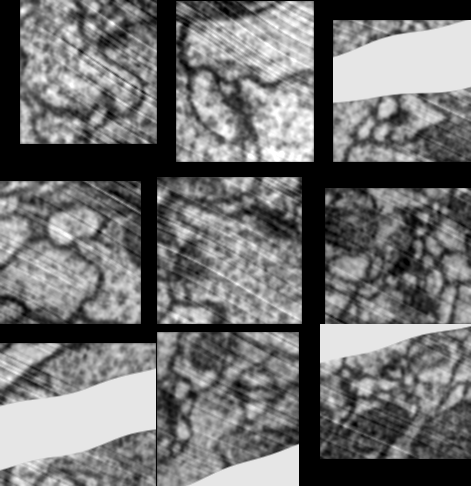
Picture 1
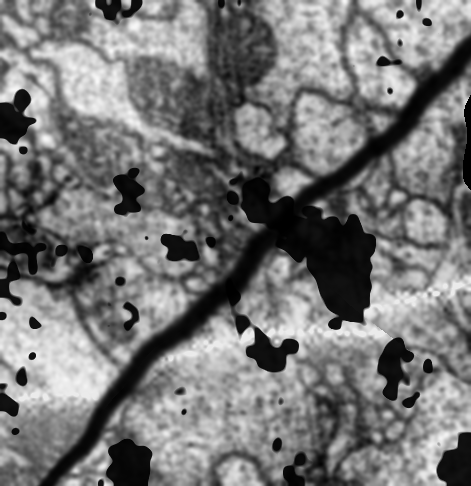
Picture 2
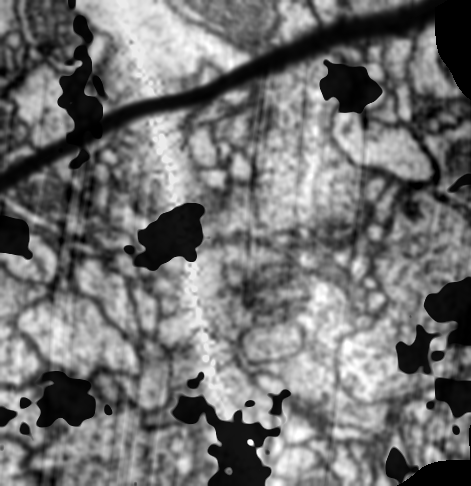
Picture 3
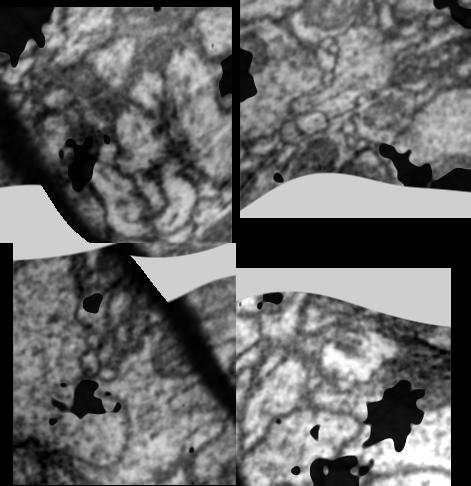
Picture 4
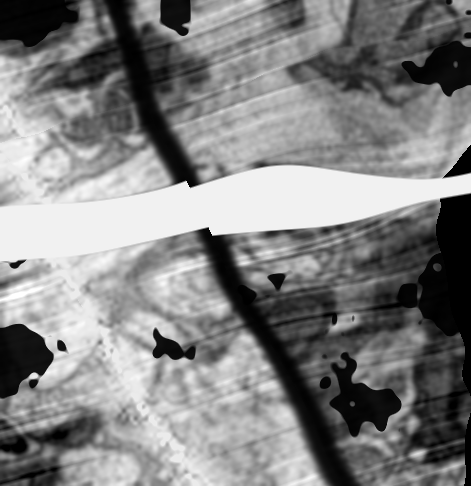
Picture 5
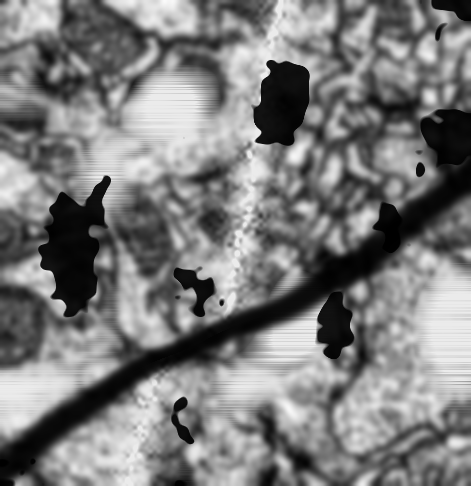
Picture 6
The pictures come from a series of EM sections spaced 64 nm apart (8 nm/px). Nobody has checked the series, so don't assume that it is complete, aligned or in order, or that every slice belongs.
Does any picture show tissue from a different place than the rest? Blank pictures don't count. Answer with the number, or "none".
5

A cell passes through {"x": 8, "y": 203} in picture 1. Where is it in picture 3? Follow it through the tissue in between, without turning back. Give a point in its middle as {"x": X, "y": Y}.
{"x": 122, "y": 262}

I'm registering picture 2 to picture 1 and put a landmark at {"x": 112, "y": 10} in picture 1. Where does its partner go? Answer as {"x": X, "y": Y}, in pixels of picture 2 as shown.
{"x": 371, "y": 425}

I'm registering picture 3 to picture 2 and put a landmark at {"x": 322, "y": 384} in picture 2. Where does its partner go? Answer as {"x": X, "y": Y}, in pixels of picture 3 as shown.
{"x": 308, "y": 248}

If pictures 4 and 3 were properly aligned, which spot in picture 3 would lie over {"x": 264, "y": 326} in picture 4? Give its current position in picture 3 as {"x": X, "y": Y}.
{"x": 104, "y": 218}

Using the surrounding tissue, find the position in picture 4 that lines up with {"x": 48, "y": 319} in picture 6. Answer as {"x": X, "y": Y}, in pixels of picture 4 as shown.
{"x": 381, "y": 377}

